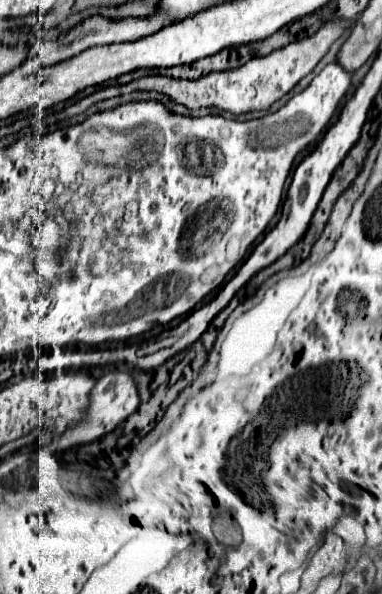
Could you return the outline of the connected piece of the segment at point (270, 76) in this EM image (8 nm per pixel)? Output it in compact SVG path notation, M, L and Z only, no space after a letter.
M345 19L327 21L311 37L293 41L293 43L285 45L283 49L277 49L277 51L273 51L265 57L251 59L249 63L245 63L245 65L241 65L233 71L213 71L213 75L205 75L205 79L169 79L169 77L163 77L163 75L147 75L147 77L141 77L141 79L131 81L127 85L109 85L109 87L103 87L103 89L91 93L89 97L83 97L83 99L71 103L69 107L61 109L59 111L59 121L83 113L95 101L101 101L101 99L107 99L107 97L117 97L117 95L123 95L123 93L129 93L129 91L135 91L135 89L167 93L171 99L187 105L187 107L215 105L215 107L219 107L223 111L231 111L235 115L241 115L245 111L269 109L277 99L281 99L285 93L289 93L307 73L311 73L315 69L315 65L329 51L333 41L337 41L343 35L347 25L349 25L349 21L345 21Z

